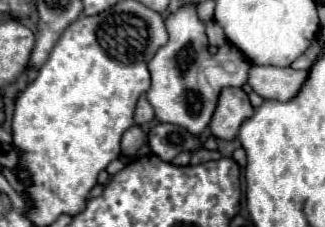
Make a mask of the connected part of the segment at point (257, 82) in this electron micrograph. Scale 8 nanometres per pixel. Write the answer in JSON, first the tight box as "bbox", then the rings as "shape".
{"bbox":[249,65,307,101],"shape":[[[253,65],[249,73],[249,85],[263,99],[291,101],[307,81],[307,71],[295,71],[291,67],[259,67]]]}

